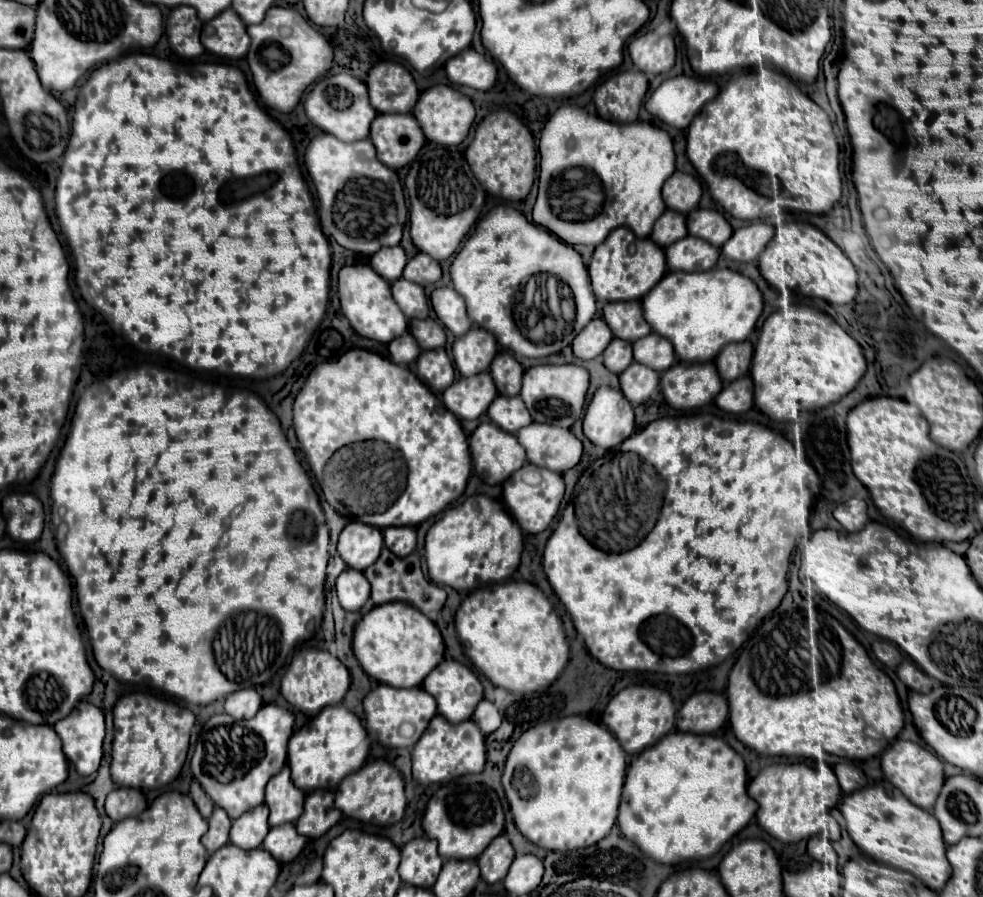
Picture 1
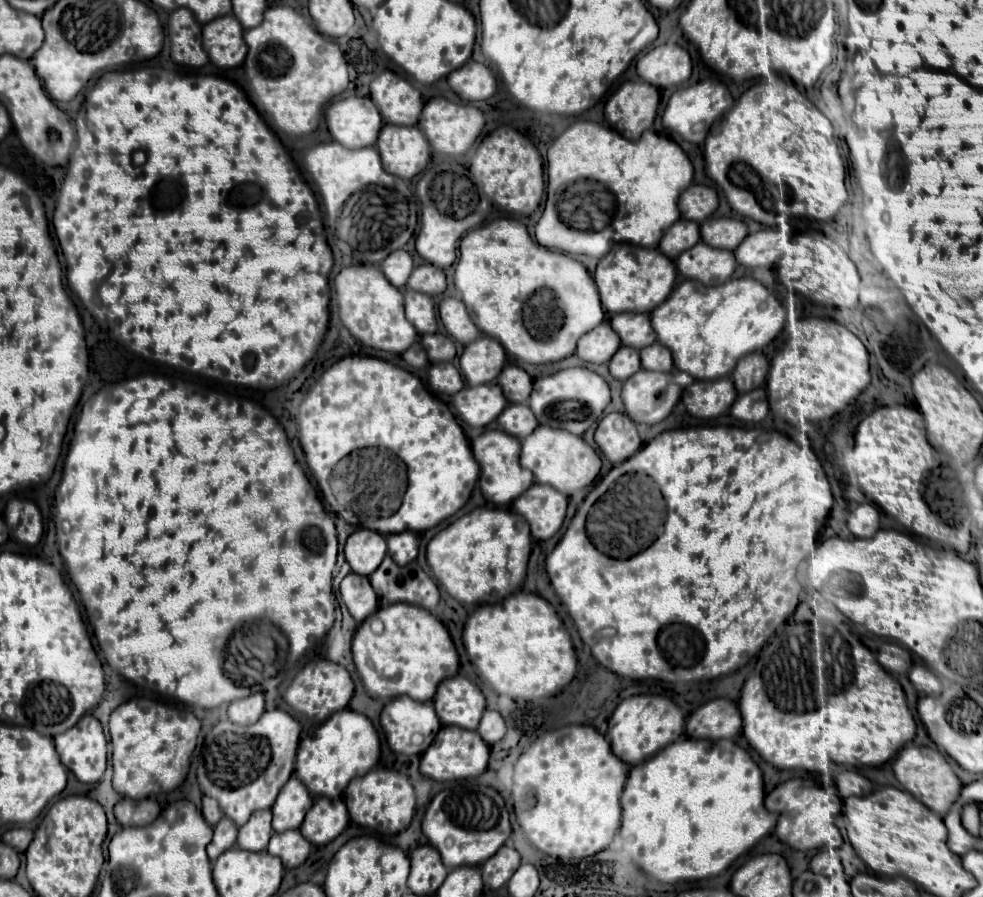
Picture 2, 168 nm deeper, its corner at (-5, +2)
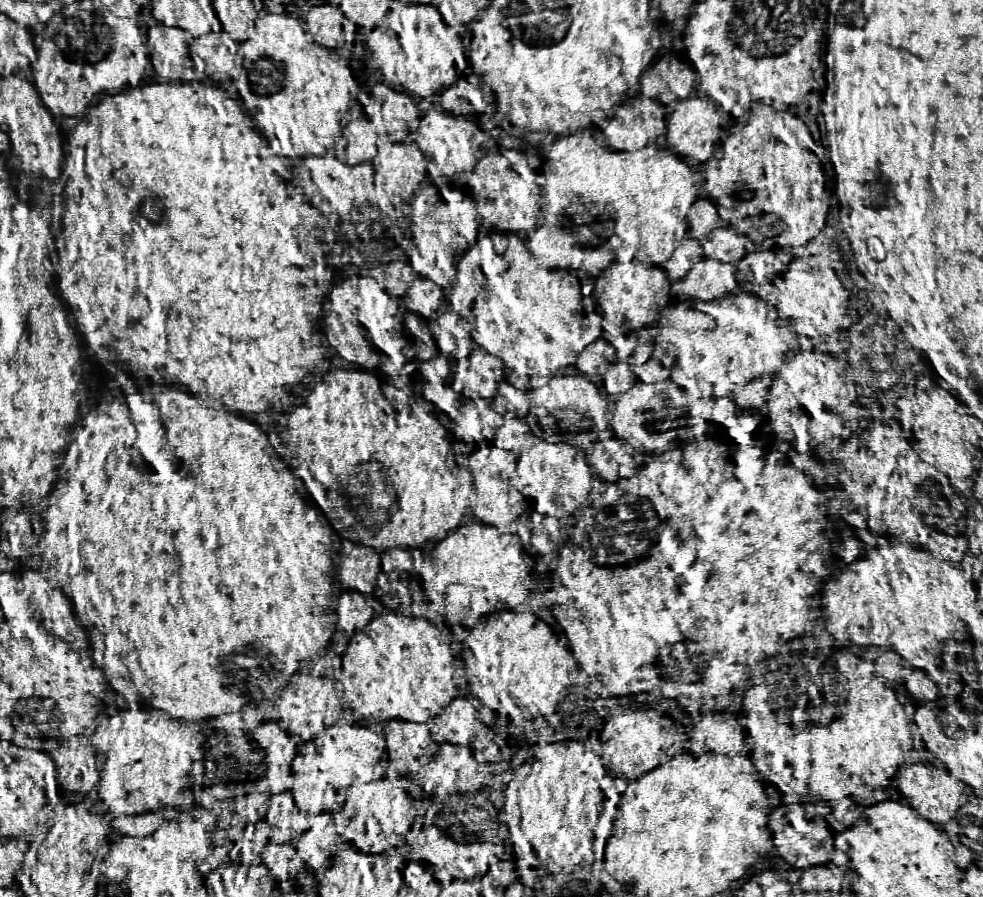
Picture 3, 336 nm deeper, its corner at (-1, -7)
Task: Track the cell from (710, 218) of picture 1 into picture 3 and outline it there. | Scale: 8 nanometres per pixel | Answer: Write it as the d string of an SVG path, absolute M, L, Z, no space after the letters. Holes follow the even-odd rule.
M718 229L710 237L702 241L704 257L724 261L724 263L738 263L746 257L746 237L728 229Z

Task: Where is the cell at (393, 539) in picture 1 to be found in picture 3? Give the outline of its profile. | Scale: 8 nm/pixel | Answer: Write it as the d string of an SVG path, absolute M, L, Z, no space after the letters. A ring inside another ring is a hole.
M390 549L382 553L382 571L390 579L406 579L412 573L412 555L406 549Z

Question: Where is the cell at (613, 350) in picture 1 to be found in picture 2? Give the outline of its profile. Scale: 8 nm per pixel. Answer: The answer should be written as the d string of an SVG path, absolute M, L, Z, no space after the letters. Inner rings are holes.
M618 348L618 352L610 360L610 374L618 380L630 378L634 372L640 370L640 354L636 348Z

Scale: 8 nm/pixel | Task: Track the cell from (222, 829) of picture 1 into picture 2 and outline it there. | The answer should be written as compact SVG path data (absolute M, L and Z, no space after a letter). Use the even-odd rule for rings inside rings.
M222 818L216 826L214 826L214 838L208 844L208 856L214 862L222 852L226 852L228 848L232 848L236 844L236 836L238 836L238 826L230 820L230 818Z

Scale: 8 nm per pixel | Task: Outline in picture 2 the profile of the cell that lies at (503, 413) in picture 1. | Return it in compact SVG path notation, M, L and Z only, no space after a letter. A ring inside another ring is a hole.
M524 404L506 406L502 410L502 416L498 416L498 424L504 432L516 436L518 440L526 438L538 426L534 412L530 412L530 408Z

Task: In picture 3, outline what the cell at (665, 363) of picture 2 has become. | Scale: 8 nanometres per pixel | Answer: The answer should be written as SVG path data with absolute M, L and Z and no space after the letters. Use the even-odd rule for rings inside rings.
M650 359L650 361L646 361L644 365L634 367L634 373L636 373L638 381L642 381L642 383L650 383L650 385L668 379L666 369L662 369L662 365L660 365L656 359Z

